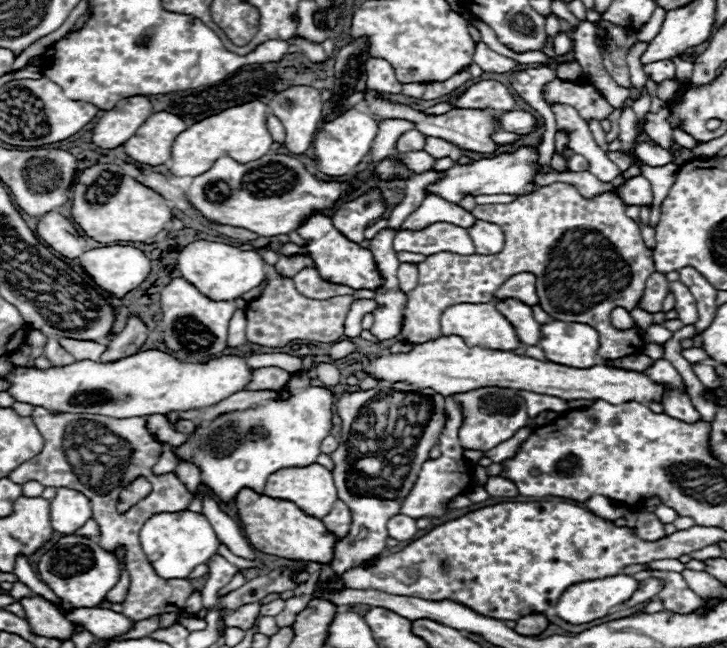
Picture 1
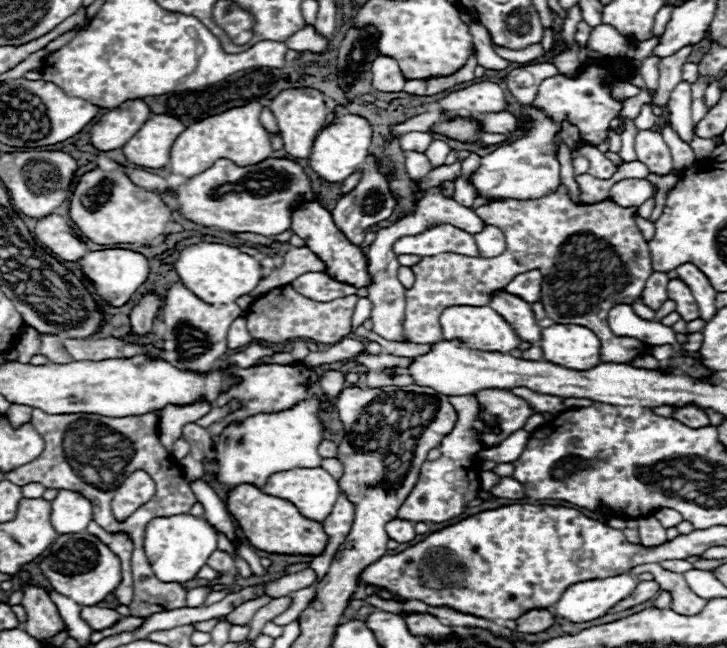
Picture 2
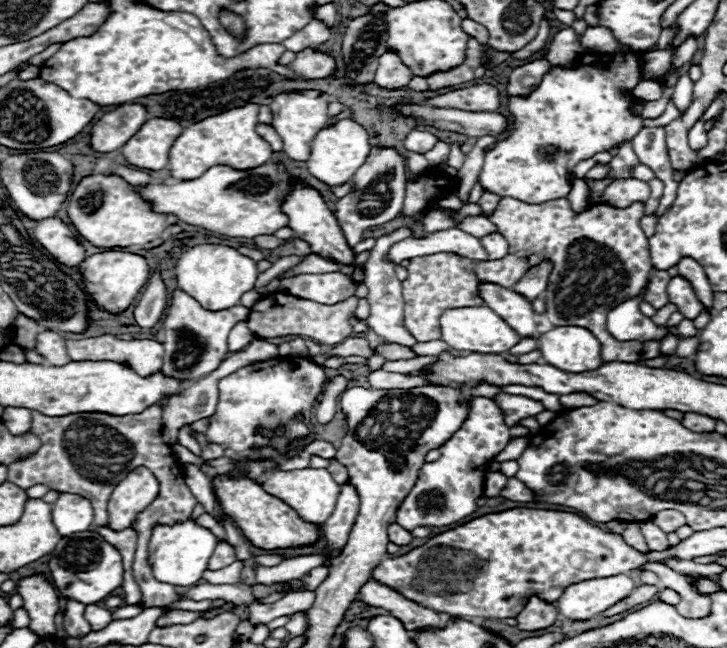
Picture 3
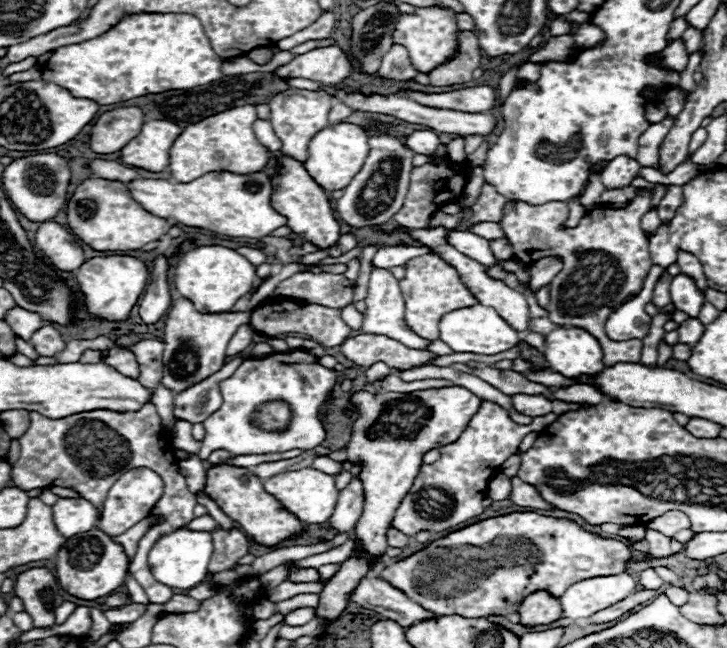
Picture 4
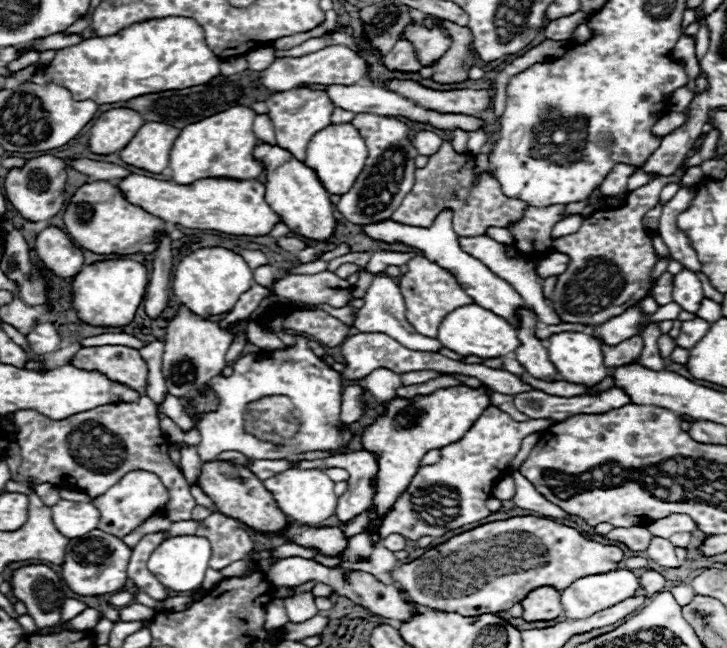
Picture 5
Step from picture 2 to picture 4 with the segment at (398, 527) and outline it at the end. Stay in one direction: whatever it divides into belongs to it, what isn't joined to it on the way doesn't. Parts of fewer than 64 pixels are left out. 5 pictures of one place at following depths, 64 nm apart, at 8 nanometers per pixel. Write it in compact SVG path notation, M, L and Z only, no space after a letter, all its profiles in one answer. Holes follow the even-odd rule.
M388 530L386 534L386 544L392 548L404 548L408 544L408 536L398 532L398 530Z

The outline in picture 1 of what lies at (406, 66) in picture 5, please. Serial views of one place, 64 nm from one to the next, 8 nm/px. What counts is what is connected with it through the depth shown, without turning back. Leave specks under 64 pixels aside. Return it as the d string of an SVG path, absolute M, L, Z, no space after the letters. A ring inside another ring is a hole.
M370 58L366 62L366 74L368 74L368 88L376 92L386 94L400 94L402 84L396 78L394 66L384 58Z

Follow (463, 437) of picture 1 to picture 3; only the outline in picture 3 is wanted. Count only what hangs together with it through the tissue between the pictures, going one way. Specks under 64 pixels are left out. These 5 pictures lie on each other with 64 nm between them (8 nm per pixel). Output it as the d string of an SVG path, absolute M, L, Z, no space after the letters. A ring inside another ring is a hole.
M500 392L494 402L502 408L502 412L506 412L506 424L518 424L518 420L546 410L538 400L530 400L526 396L506 396L504 392Z

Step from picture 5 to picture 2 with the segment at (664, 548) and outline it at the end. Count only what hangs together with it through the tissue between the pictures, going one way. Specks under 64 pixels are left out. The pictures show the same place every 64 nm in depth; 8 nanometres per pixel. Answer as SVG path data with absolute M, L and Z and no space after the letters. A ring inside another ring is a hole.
M654 516L638 518L638 532L644 546L662 546L666 542L666 530Z

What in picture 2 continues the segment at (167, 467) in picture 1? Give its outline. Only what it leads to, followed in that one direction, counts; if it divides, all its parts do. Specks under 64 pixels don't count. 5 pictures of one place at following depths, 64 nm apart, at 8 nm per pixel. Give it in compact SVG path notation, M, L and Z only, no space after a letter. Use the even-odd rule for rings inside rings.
M200 398L186 406L176 406L176 404L166 406L160 412L160 440L170 454L172 454L172 444L182 436L182 426L206 416L210 408L212 404L206 398Z

